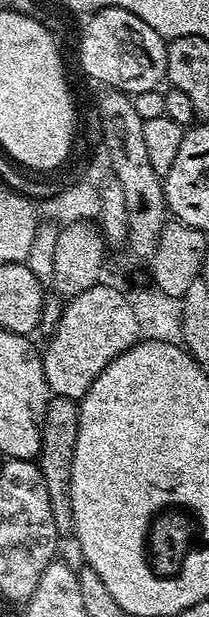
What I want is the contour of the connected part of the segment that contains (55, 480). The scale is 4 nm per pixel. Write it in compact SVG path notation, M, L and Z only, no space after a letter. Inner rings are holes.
M54 395L49 398L46 415L43 416L42 447L36 462L46 482L47 495L50 498L51 514L57 540L68 540L75 534L73 527L73 503L70 500L70 480L73 471L74 448L78 435L79 404L75 398Z

